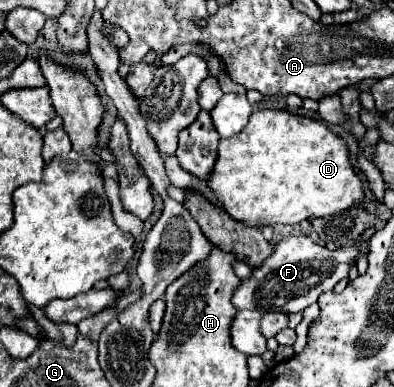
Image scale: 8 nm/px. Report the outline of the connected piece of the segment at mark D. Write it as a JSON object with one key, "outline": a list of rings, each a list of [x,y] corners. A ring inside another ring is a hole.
{"outline":[[[257,110],[237,136],[223,138],[219,142],[219,156],[207,184],[219,200],[223,200],[225,212],[247,226],[297,224],[307,218],[349,210],[365,198],[363,182],[349,160],[347,142],[333,134],[325,122],[291,114],[287,110]]]}

